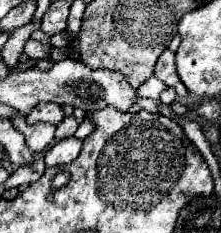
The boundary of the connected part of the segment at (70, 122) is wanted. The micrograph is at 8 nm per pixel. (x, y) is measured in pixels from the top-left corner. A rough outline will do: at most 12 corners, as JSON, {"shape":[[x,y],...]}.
{"shape":[[73,115],[57,125],[55,139],[73,137],[79,123]]}

